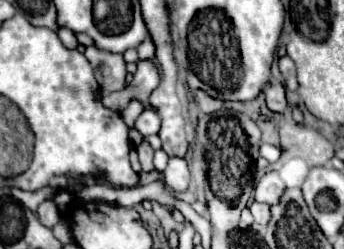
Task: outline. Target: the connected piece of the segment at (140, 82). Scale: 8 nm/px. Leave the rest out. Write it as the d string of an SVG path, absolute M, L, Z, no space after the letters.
M140 59L138 61L138 69L134 73L134 79L130 83L130 89L126 89L122 95L114 95L108 97L108 105L112 109L122 111L126 107L126 103L130 99L138 99L138 101L148 101L148 95L152 93L152 89L156 89L160 85L160 71L154 65L154 61L150 59Z

